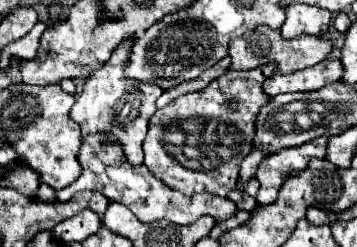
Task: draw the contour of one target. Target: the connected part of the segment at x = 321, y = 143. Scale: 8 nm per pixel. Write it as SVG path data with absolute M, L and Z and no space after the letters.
M327 134L319 136L311 142L305 142L303 146L287 148L281 150L279 154L271 154L269 158L263 158L259 170L257 170L257 180L261 184L261 190L257 194L259 204L271 204L277 198L279 186L285 182L283 174L297 174L297 170L303 170L307 166L309 158L325 158L327 150Z

